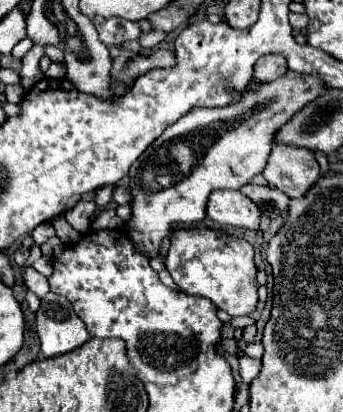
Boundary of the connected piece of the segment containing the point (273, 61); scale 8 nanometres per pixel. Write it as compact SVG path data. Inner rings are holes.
M266 55L262 59L258 59L258 63L254 65L254 79L256 81L274 81L278 77L282 77L288 71L286 67L286 59L278 57L278 55Z

